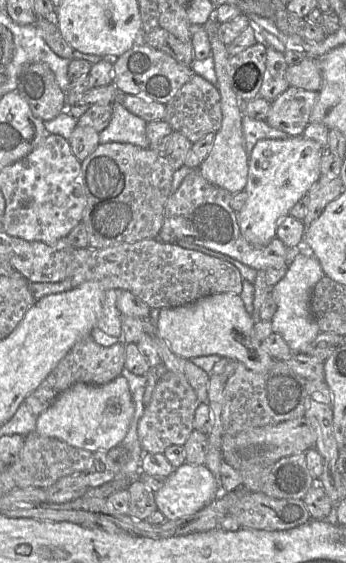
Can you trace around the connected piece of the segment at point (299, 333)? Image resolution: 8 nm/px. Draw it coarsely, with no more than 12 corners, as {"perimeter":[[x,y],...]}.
{"perimeter":[[306,242],[270,291],[271,319],[294,353],[321,332],[310,297],[325,276]]}

